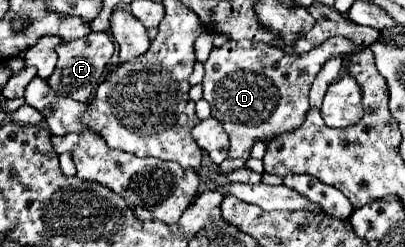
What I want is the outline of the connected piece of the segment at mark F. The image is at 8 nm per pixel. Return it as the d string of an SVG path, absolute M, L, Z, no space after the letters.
M92 31L90 35L82 37L82 39L74 39L68 43L60 43L56 47L58 53L58 65L52 73L52 77L48 77L48 85L64 97L72 97L76 101L92 101L96 87L102 83L104 79L104 69L110 61L110 57L114 55L114 43L112 37L104 31Z

